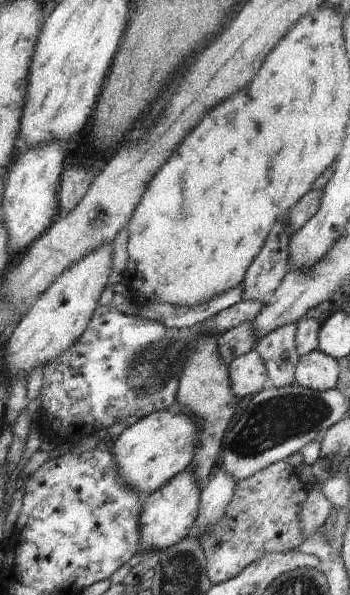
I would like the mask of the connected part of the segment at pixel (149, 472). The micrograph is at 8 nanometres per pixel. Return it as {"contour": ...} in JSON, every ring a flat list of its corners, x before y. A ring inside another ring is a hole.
{"contour":[[173,402,170,410,151,412,150,416,128,426,117,439,107,443,115,464,119,466,121,480,127,482,133,492,145,497,167,484,175,474,184,472,190,467,195,448,199,446,199,426,195,421,180,412,179,404]]}

